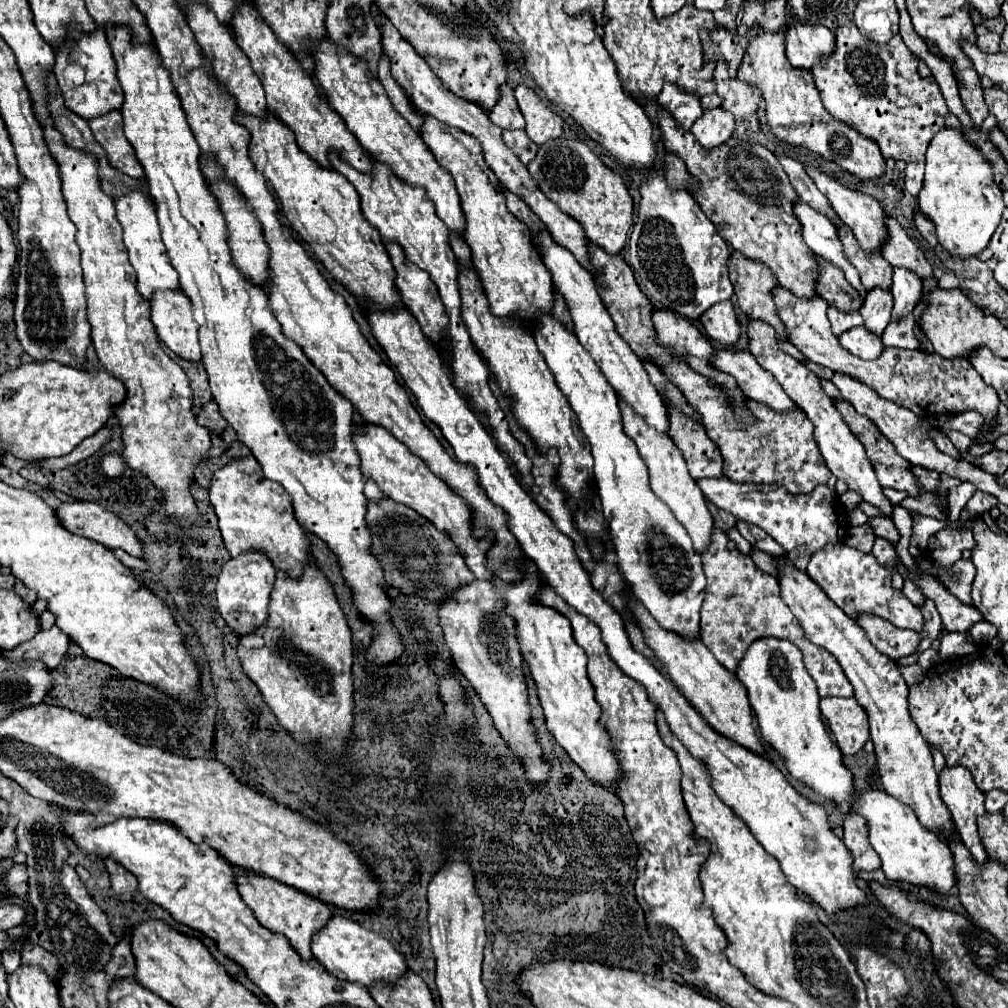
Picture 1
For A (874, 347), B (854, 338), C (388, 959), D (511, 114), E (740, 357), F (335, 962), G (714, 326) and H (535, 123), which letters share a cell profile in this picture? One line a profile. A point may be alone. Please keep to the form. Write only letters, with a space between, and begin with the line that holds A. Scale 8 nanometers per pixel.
A B
C F
D
E
G
H

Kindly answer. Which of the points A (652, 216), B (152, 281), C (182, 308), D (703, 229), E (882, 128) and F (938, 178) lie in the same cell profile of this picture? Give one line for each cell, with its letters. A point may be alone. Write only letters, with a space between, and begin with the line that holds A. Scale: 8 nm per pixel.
A D
B
C
E
F

